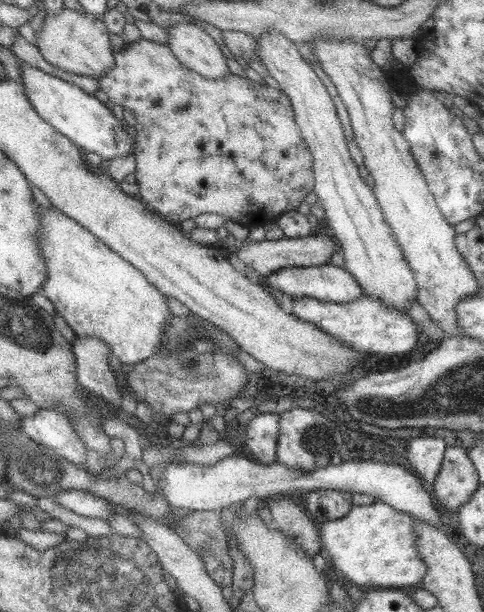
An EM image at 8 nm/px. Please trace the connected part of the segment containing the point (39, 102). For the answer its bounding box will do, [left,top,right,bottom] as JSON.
[20,60,134,159]

